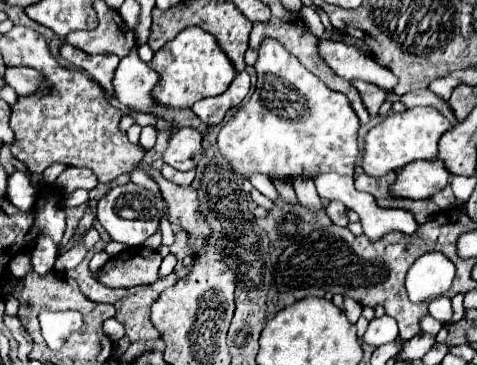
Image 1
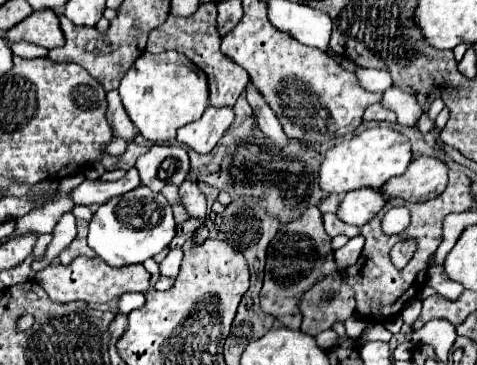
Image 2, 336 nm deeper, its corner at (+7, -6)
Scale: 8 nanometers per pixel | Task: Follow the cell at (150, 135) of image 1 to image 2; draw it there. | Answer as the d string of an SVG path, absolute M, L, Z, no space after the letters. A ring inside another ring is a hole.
M136 187L124 195L100 205L90 221L88 245L112 267L124 267L132 263L144 263L148 257L158 255L176 235L176 223L172 207L162 193L154 193L148 187Z

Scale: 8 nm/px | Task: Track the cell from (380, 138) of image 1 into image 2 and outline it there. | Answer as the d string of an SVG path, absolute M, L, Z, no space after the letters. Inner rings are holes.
M384 125L384 127L370 127L358 135L354 135L348 141L342 141L338 145L334 145L332 149L328 149L322 165L320 165L320 173L318 173L318 183L322 187L322 191L326 193L348 193L348 191L356 191L362 187L372 187L372 189L380 189L390 177L402 175L410 161L412 161L412 151L410 151L410 141L394 131L392 127Z

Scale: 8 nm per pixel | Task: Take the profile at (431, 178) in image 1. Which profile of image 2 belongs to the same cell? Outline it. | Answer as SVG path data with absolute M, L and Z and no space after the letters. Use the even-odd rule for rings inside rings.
M358 189L350 191L340 199L338 205L338 219L362 227L366 221L370 221L382 207L384 207L384 195L378 189Z

